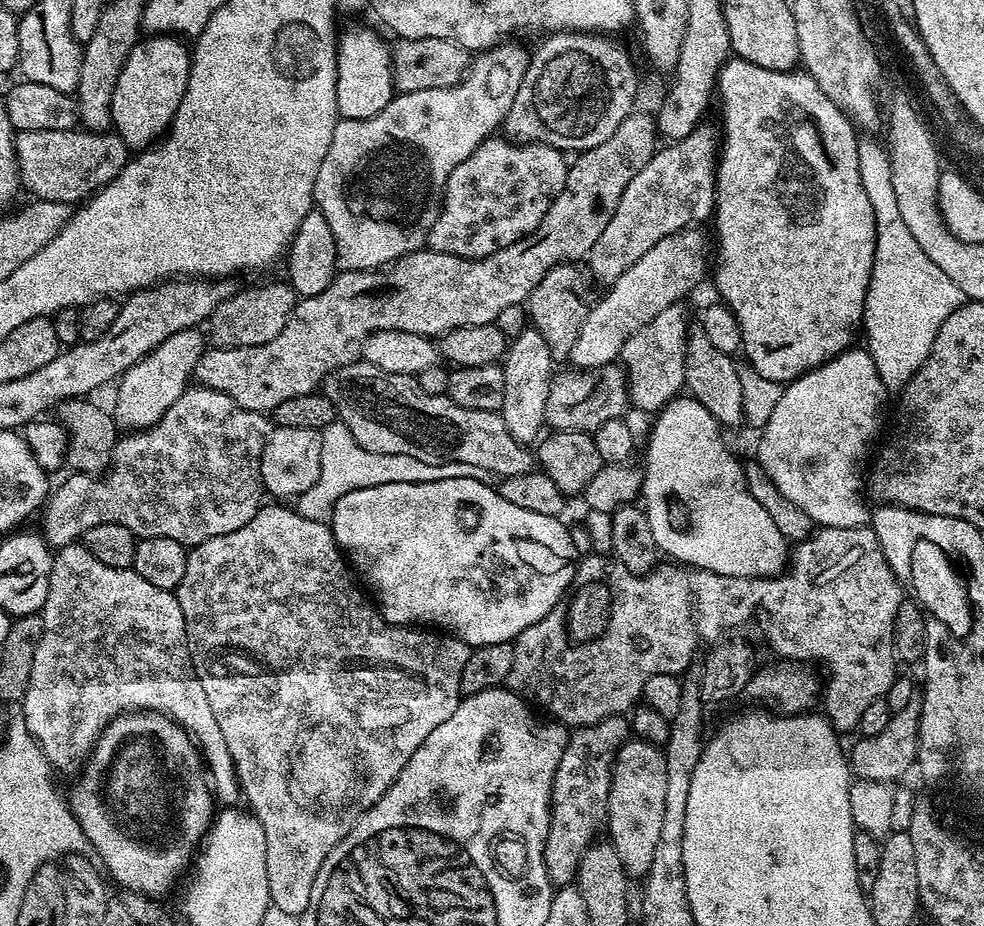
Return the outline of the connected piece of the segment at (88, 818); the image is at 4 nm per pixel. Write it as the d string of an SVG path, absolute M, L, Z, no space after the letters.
M124 712L122 715L113 718L104 727L100 737L96 739L96 744L89 752L87 760L84 761L82 771L75 777L75 780L77 779L76 785L69 792L66 792L66 799L69 808L72 809L74 818L78 818L78 822L88 838L89 845L94 849L94 852L96 848L97 854L104 862L103 867L106 869L107 875L113 881L116 879L122 887L129 888L127 890L129 893L139 894L145 898L161 898L160 896L166 895L176 883L179 885L182 877L189 871L194 860L194 853L204 837L207 836L214 819L214 807L212 808L214 793L201 768L202 757L192 737L179 724L176 724L170 717L164 716L161 712Z

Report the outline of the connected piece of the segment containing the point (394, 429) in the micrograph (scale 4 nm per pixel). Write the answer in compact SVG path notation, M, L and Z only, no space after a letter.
M367 362L347 364L334 370L324 379L322 394L333 403L339 423L354 434L358 446L374 450L378 454L406 454L418 458L418 462L429 466L450 464L453 466L478 466L493 477L505 478L524 475L533 471L534 456L525 445L518 443L510 434L499 412L470 410L454 403L448 395L431 396L419 386L417 377L390 374L378 370Z

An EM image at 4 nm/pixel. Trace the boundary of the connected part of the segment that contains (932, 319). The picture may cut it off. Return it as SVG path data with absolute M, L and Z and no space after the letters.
M864 134L857 139L858 166L866 198L874 208L876 249L872 277L864 299L862 328L865 333L868 331L866 350L874 358L878 378L882 378L889 393L896 394L927 362L934 338L938 338L938 330L942 330L942 322L962 307L966 298L962 290L958 290L958 285L926 258L926 250L922 250L922 246L914 242L914 234L906 230L906 222L902 222L902 214L898 214L885 147L868 136L871 135Z

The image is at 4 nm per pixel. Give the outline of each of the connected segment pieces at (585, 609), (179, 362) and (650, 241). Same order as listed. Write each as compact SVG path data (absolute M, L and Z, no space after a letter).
M865 526L863 528L820 528L819 530L813 531L812 537L808 540L803 540L798 545L795 545L791 549L790 552L790 563L787 569L780 573L779 576L759 576L758 578L742 578L741 576L723 576L722 574L714 574L713 572L708 572L705 568L694 568L691 566L681 566L679 563L672 562L669 563L668 572L663 566L657 567L655 570L649 572L648 575L639 576L638 574L631 573L630 570L626 570L622 562L613 558L611 555L608 554L588 554L588 557L581 559L576 566L576 577L572 580L572 586L570 591L567 593L566 598L561 599L560 603L556 604L551 610L550 614L546 614L546 618L542 618L538 622L534 622L534 626L526 626L526 630L522 630L522 634L518 634L515 638L514 643L512 644L512 649L514 650L514 666L510 666L510 674L508 675L508 679L506 681L507 687L511 688L513 692L516 693L517 696L524 697L525 700L528 701L529 705L535 706L537 709L545 708L546 711L549 712L551 719L553 721L559 722L569 729L575 730L578 728L585 728L586 726L590 726L591 724L597 724L598 722L602 722L606 718L610 718L611 716L619 716L621 714L628 714L633 711L637 707L638 701L644 695L644 687L646 686L646 682L650 682L650 678L655 676L656 674L666 674L672 675L675 677L679 677L681 674L689 671L693 667L692 659L696 656L696 651L700 648L700 636L704 640L712 640L711 642L716 642L721 639L720 636L723 632L728 632L731 628L740 628L743 624L748 624L753 620L754 623L760 627L760 632L764 635L764 640L766 643L769 644L770 647L773 648L774 651L777 652L780 656L785 656L783 658L785 661L788 662L802 662L800 660L817 660L820 664L825 664L826 667L829 668L828 672L828 680L826 676L826 683L823 685L822 688L822 704L824 702L824 709L822 709L823 715L827 717L827 719L832 721L833 728L836 729L837 733L845 734L844 732L848 732L851 730L859 729L860 726L860 719L862 718L862 714L866 710L866 706L870 706L870 702L878 702L879 700L885 699L887 697L888 691L890 690L890 686L895 682L896 677L898 675L898 661L896 658L896 651L894 650L894 646L892 645L892 635L894 634L894 626L896 625L896 615L898 614L898 606L901 604L903 600L906 598L905 589L902 587L899 578L897 578L894 573L890 570L890 566L886 562L886 554L882 554L882 546L878 542L878 538L874 534L874 530L871 526Z
M187 328L178 330L178 334L170 334L170 338L166 338L166 342L158 345L150 355L143 356L137 364L130 366L130 370L126 370L115 385L117 388L114 417L117 425L124 430L139 430L158 423L166 414L166 410L170 410L170 406L174 406L174 402L178 402L180 395L189 388L200 361L200 355L204 351L206 351L205 333L200 328Z
M705 126L696 127L686 138L665 143L622 190L614 218L586 257L587 271L603 286L612 285L625 270L634 266L646 250L654 250L662 238L682 232L695 216L711 217L716 202L718 136Z

